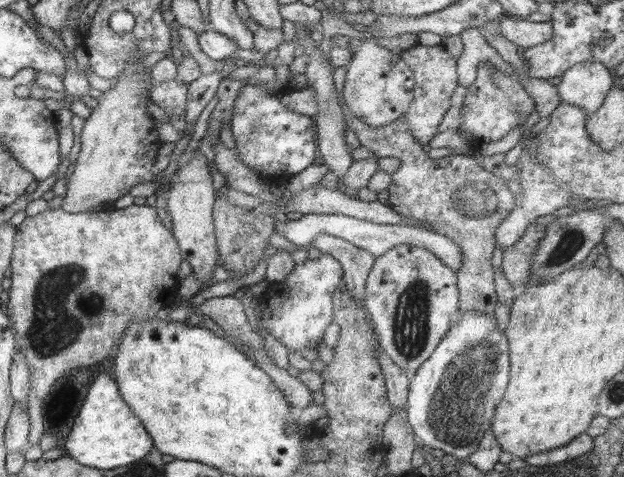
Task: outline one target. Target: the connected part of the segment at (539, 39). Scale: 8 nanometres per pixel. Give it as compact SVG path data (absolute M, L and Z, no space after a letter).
M503 16L499 21L500 34L513 42L521 50L544 44L553 38L553 24L550 20L539 23L529 22L521 19L513 19L510 16Z

